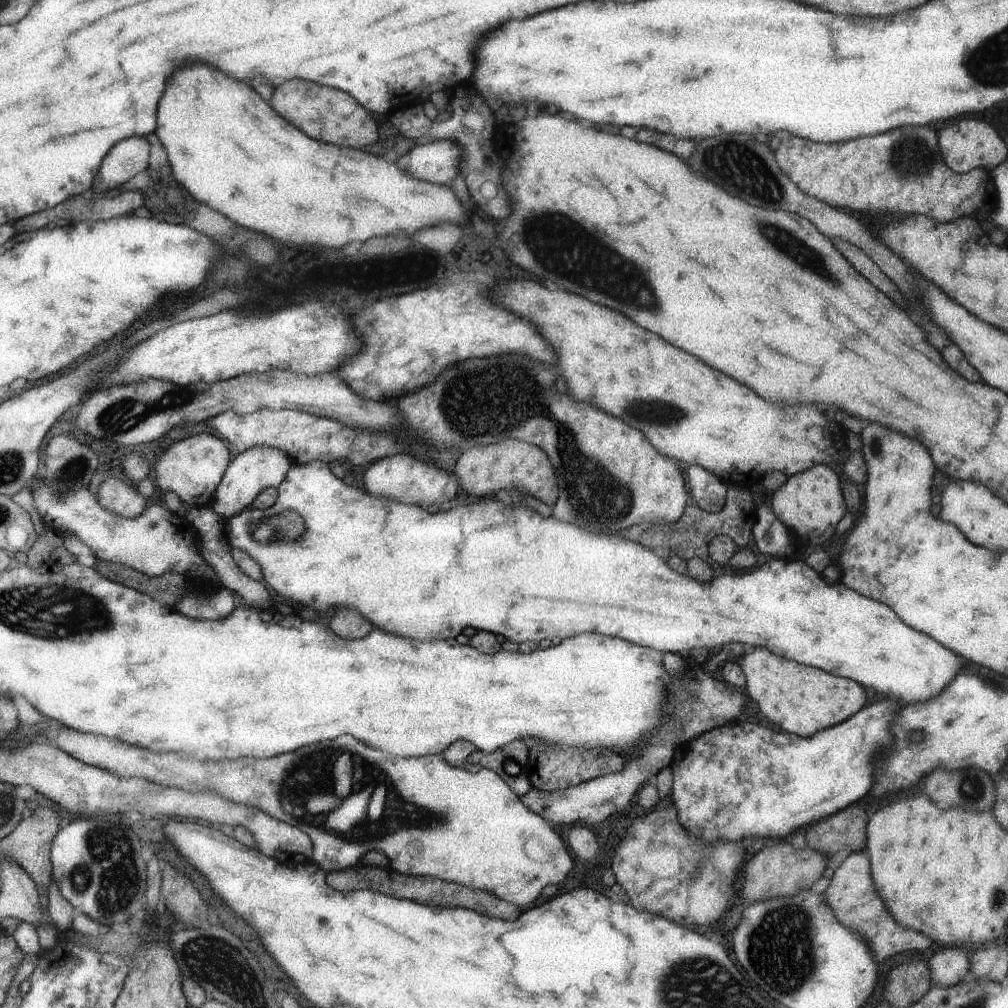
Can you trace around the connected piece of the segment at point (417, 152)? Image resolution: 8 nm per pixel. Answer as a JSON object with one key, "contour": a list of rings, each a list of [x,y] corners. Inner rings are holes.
{"contour":[[[433,140],[418,143],[407,154],[407,172],[417,180],[431,180],[431,184],[447,184],[457,174],[457,158],[463,156],[463,148],[453,140]]]}

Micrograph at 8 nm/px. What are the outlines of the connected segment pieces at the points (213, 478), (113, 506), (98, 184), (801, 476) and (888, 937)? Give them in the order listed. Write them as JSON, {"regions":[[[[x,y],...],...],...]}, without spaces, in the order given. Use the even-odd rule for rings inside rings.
{"regions":[[[[195,434],[173,442],[157,456],[153,465],[155,484],[163,493],[175,492],[186,507],[209,504],[229,464],[229,452],[223,440],[211,434]]],[[[119,473],[114,477],[109,476],[105,484],[98,488],[99,502],[103,504],[103,508],[117,512],[119,516],[135,518],[145,510],[145,502],[148,500],[135,488],[136,486],[131,486],[131,483],[127,484],[127,480]]],[[[146,137],[128,138],[115,145],[101,164],[101,170],[90,194],[126,186],[138,172],[145,171],[150,158],[150,143]]],[[[811,466],[795,476],[787,477],[786,482],[771,496],[772,514],[791,532],[796,535],[797,542],[805,546],[805,542],[815,534],[829,533],[835,528],[835,522],[845,514],[843,498],[839,496],[839,480],[827,466]]],[[[865,850],[849,854],[831,878],[827,890],[823,892],[834,916],[849,929],[861,934],[875,954],[875,960],[883,962],[887,957],[907,952],[925,950],[931,946],[929,936],[917,930],[899,925],[894,920],[882,897],[876,892],[870,876],[870,862]]]]}

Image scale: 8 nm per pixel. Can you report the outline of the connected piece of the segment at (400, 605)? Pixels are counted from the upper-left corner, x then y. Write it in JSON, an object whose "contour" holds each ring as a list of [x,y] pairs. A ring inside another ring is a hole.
{"contour":[[[311,460],[310,462],[300,463],[293,462],[290,465],[290,471],[286,473],[286,479],[276,488],[275,502],[270,508],[257,509],[251,506],[247,507],[238,515],[228,517],[227,541],[230,548],[241,548],[245,550],[261,569],[263,580],[278,595],[285,597],[292,602],[300,602],[303,607],[309,609],[324,611],[331,606],[349,606],[357,608],[367,616],[367,620],[385,632],[391,634],[401,634],[407,638],[415,640],[425,640],[427,636],[433,638],[453,638],[457,636],[465,626],[471,626],[475,630],[487,630],[493,634],[501,634],[513,642],[523,642],[523,640],[551,640],[551,638],[569,638],[577,636],[583,632],[595,632],[595,634],[605,634],[605,636],[615,636],[639,646],[649,646],[659,652],[675,652],[679,650],[691,650],[691,648],[703,648],[703,646],[723,646],[729,642],[741,642],[749,646],[761,646],[761,648],[771,648],[777,656],[787,656],[786,660],[795,660],[798,664],[806,666],[815,666],[823,668],[823,672],[835,672],[835,676],[845,676],[850,680],[855,680],[857,684],[865,688],[873,688],[881,692],[883,696],[895,696],[903,704],[905,702],[923,702],[933,699],[936,695],[941,694],[949,682],[959,674],[961,660],[945,650],[941,644],[937,644],[929,636],[905,626],[885,604],[875,602],[870,597],[865,598],[853,590],[849,590],[839,580],[833,584],[827,584],[819,572],[815,572],[805,562],[799,560],[767,560],[762,566],[757,566],[751,572],[735,574],[735,572],[725,572],[719,574],[717,578],[711,578],[707,581],[695,581],[687,574],[675,572],[673,568],[667,565],[657,553],[653,553],[649,548],[635,542],[629,542],[619,536],[609,536],[609,534],[593,534],[587,528],[579,528],[577,524],[565,524],[555,518],[543,518],[535,510],[527,508],[525,505],[505,505],[498,502],[493,496],[482,497],[479,502],[473,504],[463,504],[447,512],[427,512],[419,505],[411,503],[395,502],[388,497],[371,495],[365,490],[359,490],[355,486],[347,486],[339,478],[335,478],[329,470],[329,464]]]}

